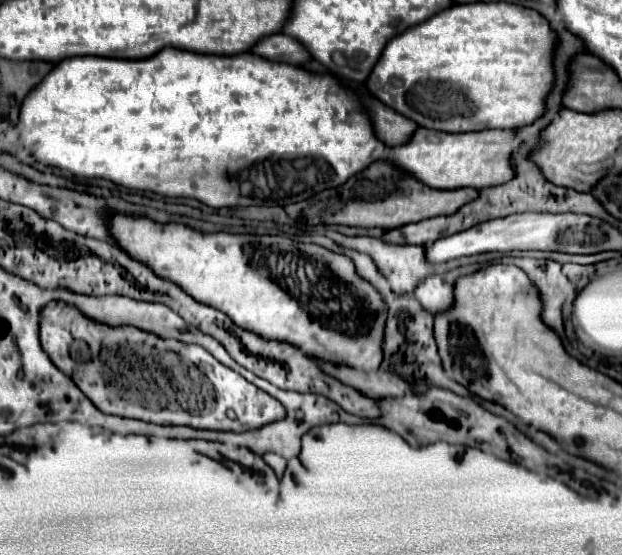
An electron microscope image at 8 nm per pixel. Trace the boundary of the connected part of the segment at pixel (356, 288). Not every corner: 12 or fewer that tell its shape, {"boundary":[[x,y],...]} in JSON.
{"boundary":[[111,213],[117,247],[267,341],[367,373],[387,305],[283,235]]}

